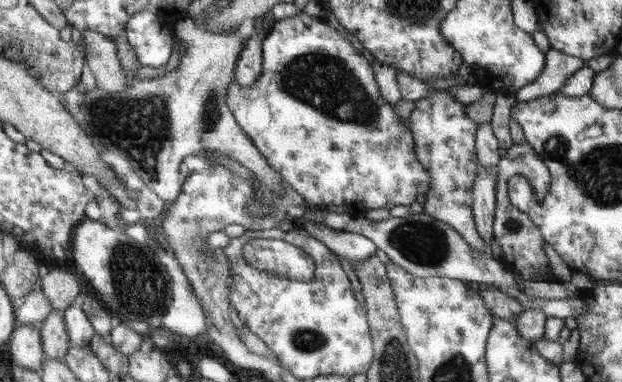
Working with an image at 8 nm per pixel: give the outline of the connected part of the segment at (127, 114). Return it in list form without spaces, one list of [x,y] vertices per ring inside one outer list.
[[[190,16],[175,22],[176,37],[185,46],[185,52],[179,62],[179,66],[169,73],[160,74],[159,77],[151,79],[131,78],[130,84],[123,91],[106,92],[95,87],[87,91],[83,104],[79,106],[83,114],[85,126],[90,127],[93,135],[100,139],[107,147],[107,151],[115,152],[131,164],[133,171],[143,182],[171,207],[175,199],[182,192],[181,167],[186,156],[201,155],[217,151],[223,156],[236,160],[239,164],[253,172],[255,178],[266,188],[270,188],[272,195],[280,194],[282,190],[282,177],[270,166],[266,157],[259,152],[254,141],[243,132],[241,125],[235,120],[234,113],[228,104],[228,93],[230,84],[235,76],[234,72],[238,66],[238,60],[245,50],[245,38],[241,37],[239,28],[231,29],[227,33],[213,34],[207,32],[202,25],[197,25]]]

